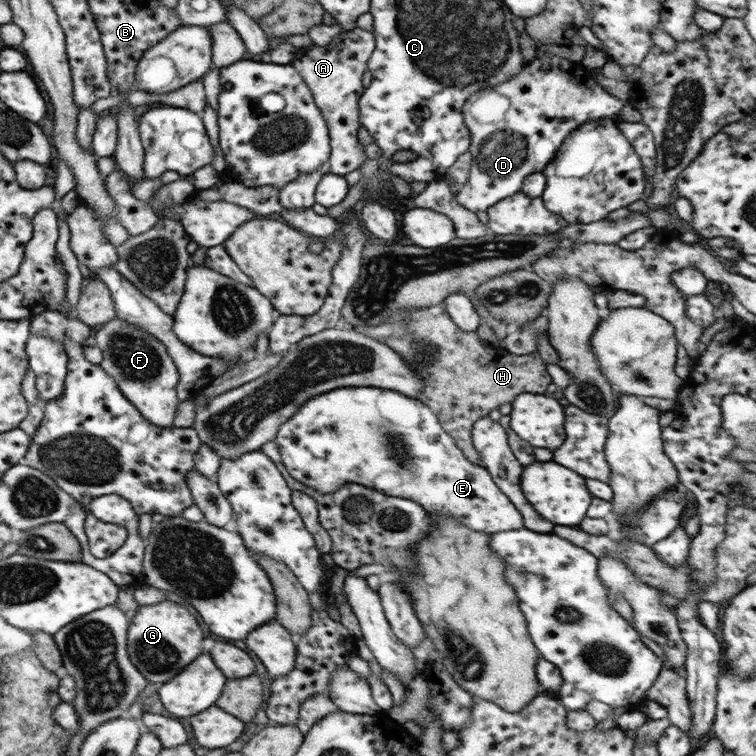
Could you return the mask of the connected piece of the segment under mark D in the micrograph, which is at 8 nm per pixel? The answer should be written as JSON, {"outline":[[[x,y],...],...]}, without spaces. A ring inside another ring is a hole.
{"outline":[[[544,55],[544,57],[537,57],[530,62],[527,62],[524,68],[516,74],[515,77],[508,79],[502,84],[497,84],[492,88],[485,88],[478,92],[473,92],[473,95],[467,100],[463,106],[462,116],[464,117],[464,124],[468,126],[468,132],[470,135],[469,153],[472,155],[472,162],[470,165],[470,176],[468,176],[468,182],[462,185],[462,189],[456,195],[457,204],[460,204],[468,211],[477,214],[478,211],[488,212],[494,204],[498,204],[500,200],[508,199],[518,192],[521,192],[524,180],[534,173],[543,173],[544,168],[547,168],[547,164],[556,156],[560,145],[564,142],[564,139],[578,127],[581,127],[588,121],[604,118],[614,117],[618,114],[624,102],[616,99],[616,97],[608,93],[605,89],[602,89],[600,85],[591,78],[590,70],[585,69],[583,66],[578,65],[576,62],[570,61],[564,57],[558,55]]]}

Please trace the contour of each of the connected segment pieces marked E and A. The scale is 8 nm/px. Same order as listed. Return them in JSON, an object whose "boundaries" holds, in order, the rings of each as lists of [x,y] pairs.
{"boundaries":[[[[334,388],[313,396],[278,429],[275,441],[287,471],[302,484],[322,494],[346,483],[373,488],[388,496],[416,501],[428,514],[452,516],[475,530],[493,535],[524,528],[512,501],[496,486],[491,474],[464,457],[454,439],[441,427],[435,412],[416,398],[382,388]]],[[[353,28],[335,36],[326,46],[312,44],[309,48],[293,49],[295,55],[289,62],[308,85],[316,106],[326,121],[331,153],[328,165],[330,173],[344,177],[359,170],[367,156],[364,146],[358,141],[359,98],[364,92],[362,74],[366,72],[367,60],[375,47],[372,32]]]]}

